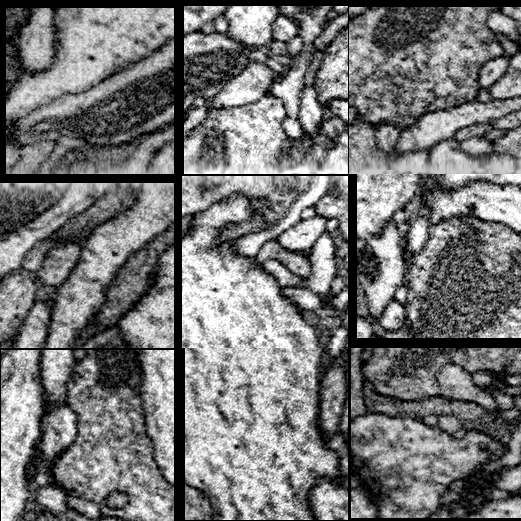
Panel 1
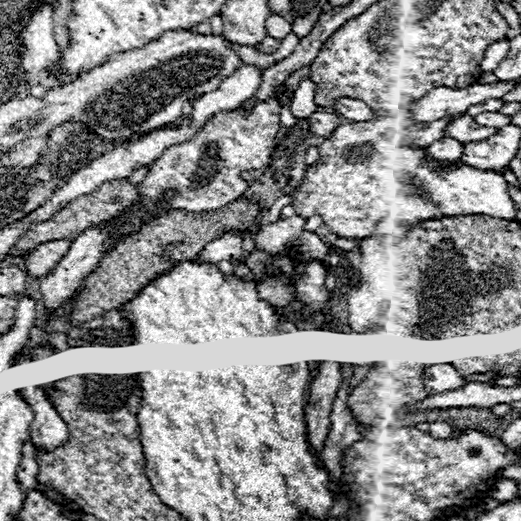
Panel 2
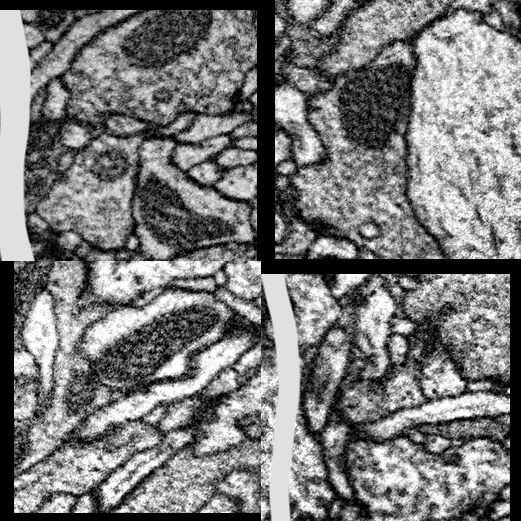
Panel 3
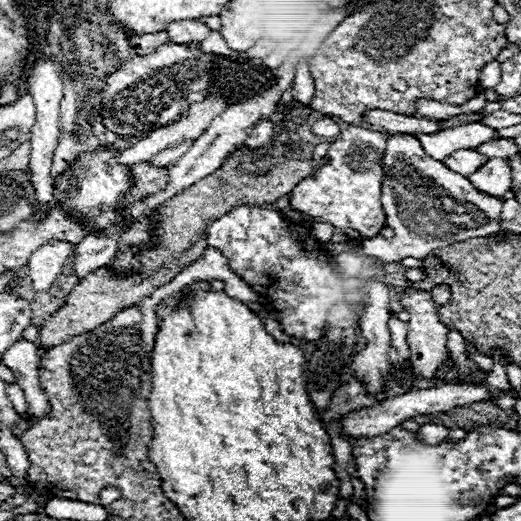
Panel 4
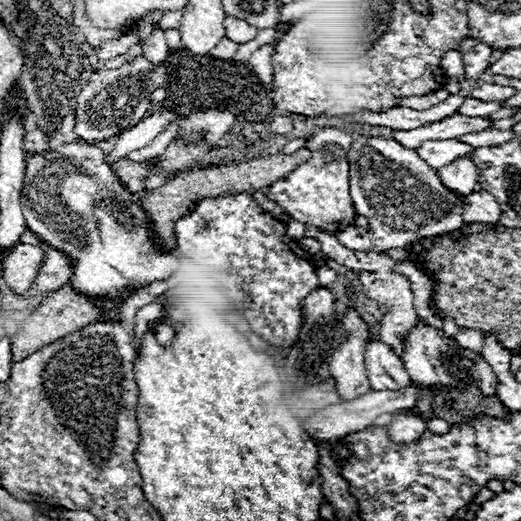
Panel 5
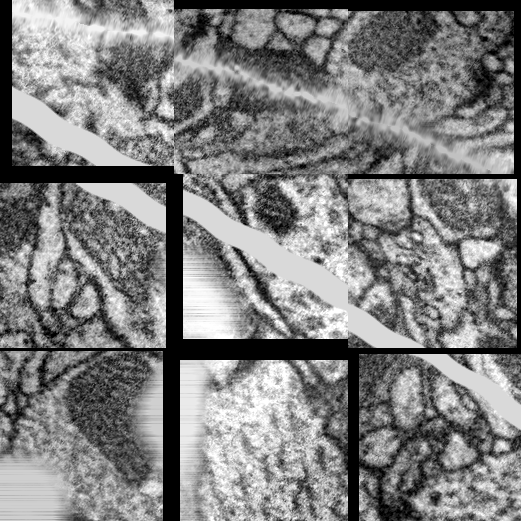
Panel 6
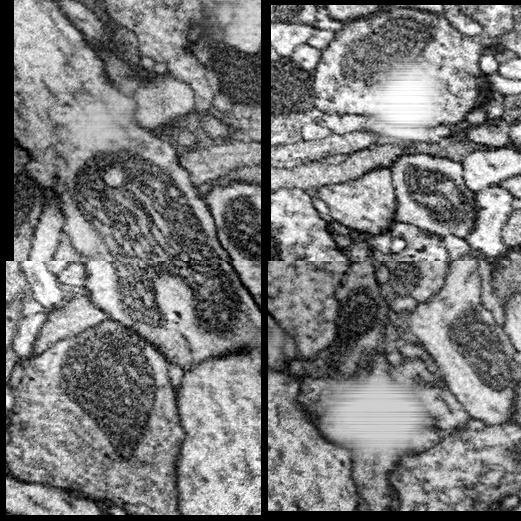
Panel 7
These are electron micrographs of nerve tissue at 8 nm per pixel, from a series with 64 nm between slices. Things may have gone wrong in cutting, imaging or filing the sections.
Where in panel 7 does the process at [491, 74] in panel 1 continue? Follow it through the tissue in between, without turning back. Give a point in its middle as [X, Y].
[488, 66]

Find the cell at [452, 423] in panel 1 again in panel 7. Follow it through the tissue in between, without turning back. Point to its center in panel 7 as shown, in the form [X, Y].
[422, 438]

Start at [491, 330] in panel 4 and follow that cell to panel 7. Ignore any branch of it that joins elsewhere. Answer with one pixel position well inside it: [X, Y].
[519, 264]

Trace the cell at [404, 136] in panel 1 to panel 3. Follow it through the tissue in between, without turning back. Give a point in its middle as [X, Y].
[204, 127]

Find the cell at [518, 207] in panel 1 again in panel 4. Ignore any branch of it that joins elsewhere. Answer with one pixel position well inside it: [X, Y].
[429, 207]

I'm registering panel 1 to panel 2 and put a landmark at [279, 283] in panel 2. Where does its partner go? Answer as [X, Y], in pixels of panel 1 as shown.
[298, 289]

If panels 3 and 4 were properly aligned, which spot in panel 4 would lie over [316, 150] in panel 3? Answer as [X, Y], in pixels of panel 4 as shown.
[51, 413]

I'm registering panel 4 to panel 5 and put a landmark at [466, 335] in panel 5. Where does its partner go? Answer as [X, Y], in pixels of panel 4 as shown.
[491, 345]

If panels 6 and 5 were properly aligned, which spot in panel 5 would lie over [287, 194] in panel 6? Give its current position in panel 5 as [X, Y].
[214, 209]

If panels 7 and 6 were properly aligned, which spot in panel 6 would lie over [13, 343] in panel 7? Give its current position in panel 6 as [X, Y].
[17, 375]

